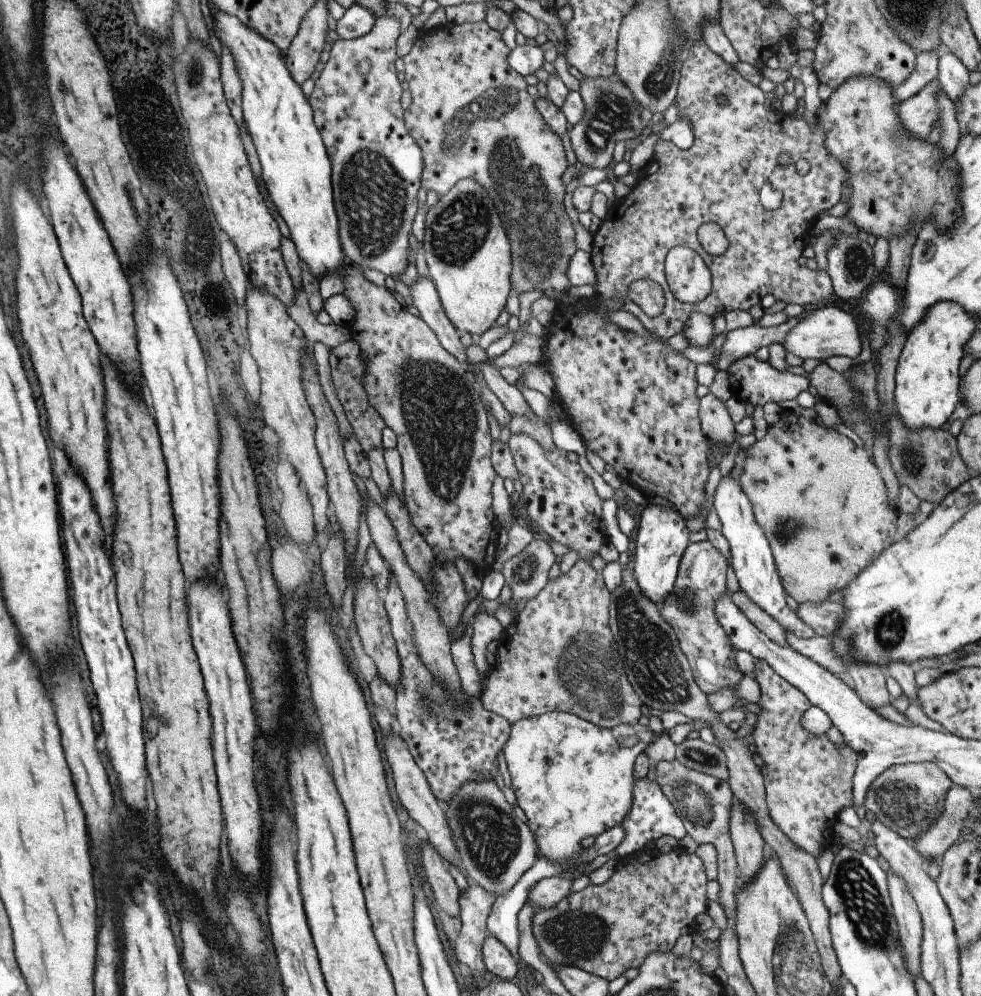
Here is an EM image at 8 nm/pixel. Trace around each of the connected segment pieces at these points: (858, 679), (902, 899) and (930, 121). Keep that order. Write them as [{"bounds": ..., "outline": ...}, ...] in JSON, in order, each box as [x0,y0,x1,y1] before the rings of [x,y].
[{"bounds":[847,662,893,709],"outline":[[[852,662],[848,664],[847,669],[854,680],[853,689],[866,706],[872,709],[891,704],[893,699],[886,689],[886,668],[878,664]]]},{"bounds":[886,869,922,980],"outline":[[[892,869],[886,874],[893,913],[896,924],[898,924],[898,938],[902,944],[902,958],[904,958],[908,972],[916,980],[916,976],[921,975],[922,917],[908,886],[902,882],[902,878]]]},{"bounds":[898,79,941,140],"outline":[[[937,79],[928,82],[918,94],[908,100],[902,101],[898,106],[898,116],[902,126],[912,136],[920,140],[928,138],[933,125],[938,122],[940,108],[936,104],[936,94],[940,92],[941,85]]]}]

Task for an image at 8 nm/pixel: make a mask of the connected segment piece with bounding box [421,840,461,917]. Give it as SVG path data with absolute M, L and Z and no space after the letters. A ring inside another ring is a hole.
M428 840L422 841L421 856L427 880L434 895L434 905L440 907L448 916L458 916L461 891L448 872L445 859Z

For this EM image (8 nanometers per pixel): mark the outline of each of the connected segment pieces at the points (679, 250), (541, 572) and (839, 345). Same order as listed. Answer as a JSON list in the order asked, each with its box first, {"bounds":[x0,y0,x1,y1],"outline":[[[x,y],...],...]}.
[{"bounds":[665,246,711,304],"outline":[[[676,246],[665,260],[665,277],[672,296],[686,304],[702,302],[711,291],[708,265],[687,246]]]},{"bounds":[500,536,556,603],"outline":[[[542,536],[532,539],[520,554],[503,561],[500,571],[512,590],[511,598],[516,603],[532,600],[548,584],[550,569],[556,562],[556,555]]]},{"bounds":[784,306,862,360],"outline":[[[824,306],[817,310],[810,311],[806,314],[786,336],[784,342],[785,352],[792,352],[798,358],[806,360],[806,358],[814,358],[818,360],[826,360],[830,356],[848,356],[854,359],[860,355],[862,351],[862,340],[858,329],[859,320],[854,316],[837,308],[836,306]]]}]

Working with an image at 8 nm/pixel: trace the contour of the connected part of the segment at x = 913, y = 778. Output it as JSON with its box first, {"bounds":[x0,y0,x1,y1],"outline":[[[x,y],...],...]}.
{"bounds":[864,762,952,840],"outline":[[[934,762],[897,764],[874,780],[866,792],[864,806],[902,838],[916,840],[942,814],[946,794],[952,784],[951,778]]]}

